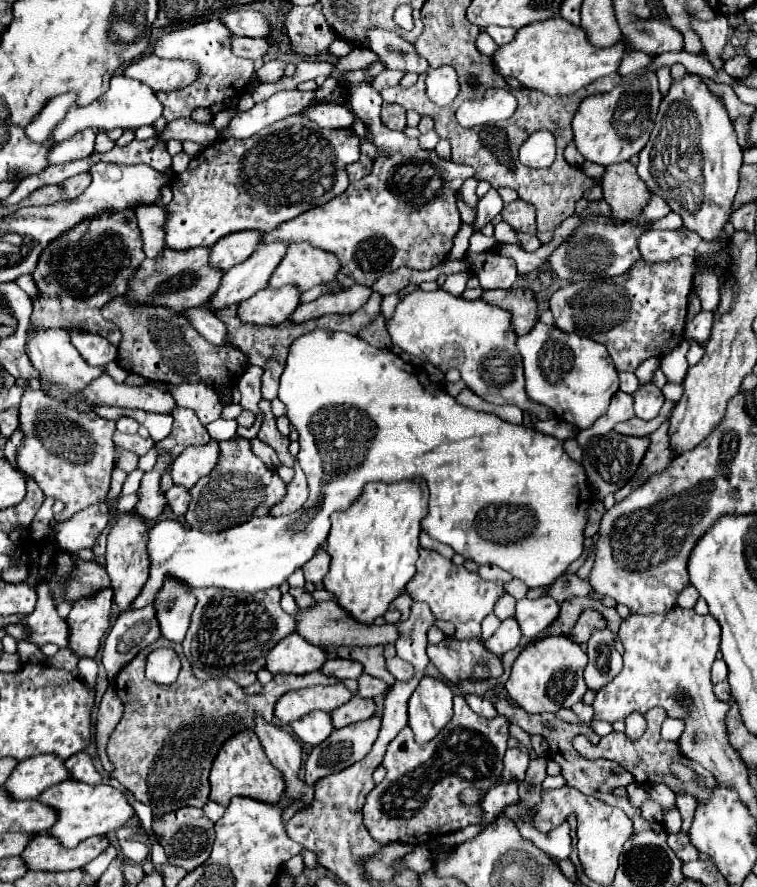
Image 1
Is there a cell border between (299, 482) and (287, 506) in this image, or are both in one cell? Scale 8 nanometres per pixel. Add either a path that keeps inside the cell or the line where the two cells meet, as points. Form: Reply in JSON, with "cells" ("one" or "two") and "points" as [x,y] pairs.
{"cells":"one","points":[[303,486]]}

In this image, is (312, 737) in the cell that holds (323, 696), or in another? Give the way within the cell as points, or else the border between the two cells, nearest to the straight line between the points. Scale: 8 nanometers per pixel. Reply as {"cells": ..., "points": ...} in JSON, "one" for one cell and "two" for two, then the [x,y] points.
{"cells":"two","points":[[290,724],[292,721],[297,721],[298,719],[301,719],[304,715],[308,715],[308,713],[311,713],[315,710],[322,710],[330,714]]}

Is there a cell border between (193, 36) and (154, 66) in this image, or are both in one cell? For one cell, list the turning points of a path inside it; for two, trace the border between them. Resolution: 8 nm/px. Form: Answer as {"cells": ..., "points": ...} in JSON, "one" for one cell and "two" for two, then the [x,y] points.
{"cells":"two","points":[[151,52],[162,59],[193,61],[201,67],[199,79],[195,83],[175,91],[159,92],[156,94]]}

